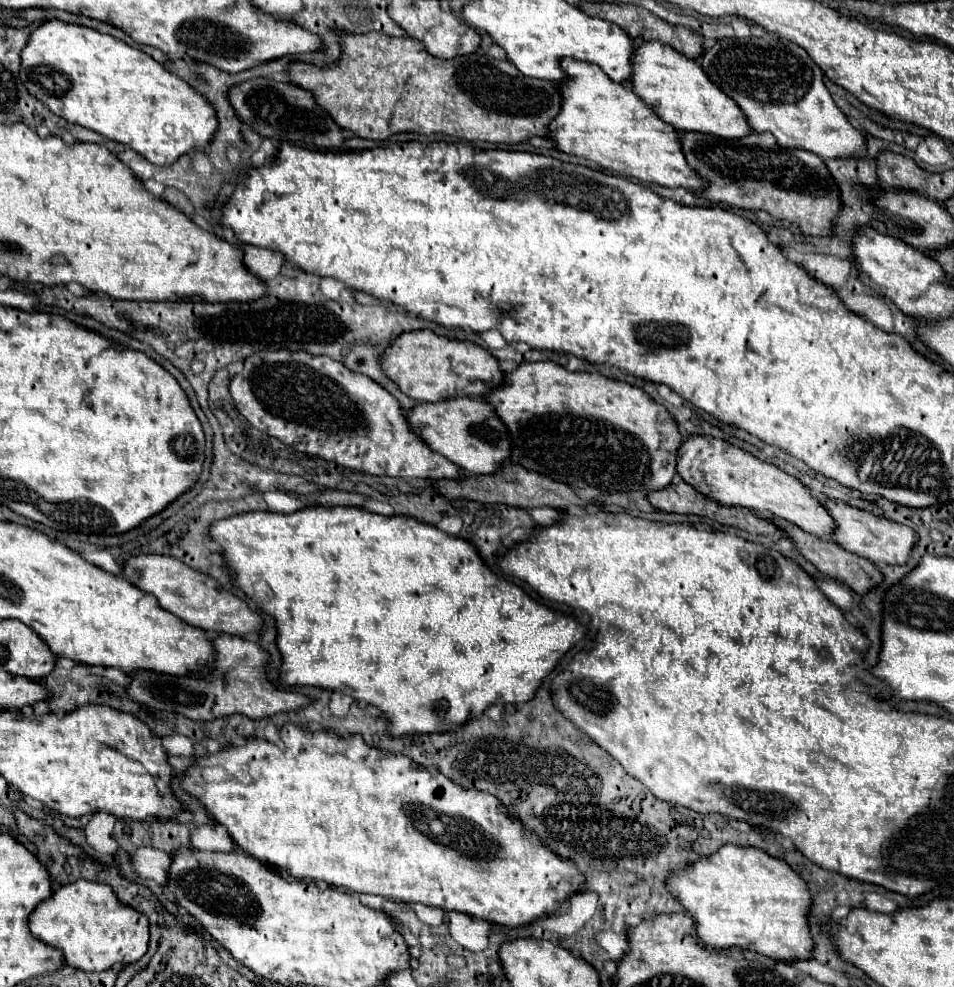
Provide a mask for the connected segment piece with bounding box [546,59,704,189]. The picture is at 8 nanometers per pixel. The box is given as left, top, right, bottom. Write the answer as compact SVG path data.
M562 59L562 71L566 71L566 79L558 83L562 107L546 135L558 151L594 161L612 175L636 177L662 187L700 189L704 185L682 155L676 129L660 121L628 87L614 83L598 65L576 59Z

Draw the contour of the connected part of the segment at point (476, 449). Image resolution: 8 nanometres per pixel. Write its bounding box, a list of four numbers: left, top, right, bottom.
[406,399,510,475]

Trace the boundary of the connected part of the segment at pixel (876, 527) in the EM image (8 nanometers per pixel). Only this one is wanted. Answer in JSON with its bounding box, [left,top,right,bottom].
[820,499,916,565]

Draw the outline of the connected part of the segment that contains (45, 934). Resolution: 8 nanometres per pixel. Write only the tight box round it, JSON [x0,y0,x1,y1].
[30,881,148,971]

